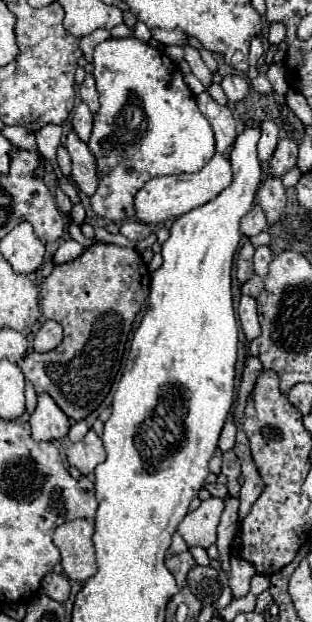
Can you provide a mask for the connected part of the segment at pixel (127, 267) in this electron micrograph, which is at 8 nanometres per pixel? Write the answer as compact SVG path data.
M93 244L87 248L81 258L55 266L51 276L41 284L40 305L46 319L59 322L64 330L63 342L51 352L29 352L21 360L21 370L25 378L35 386L37 392L47 392L57 406L71 418L83 420L87 418L109 394L111 384L121 368L121 356L125 352L125 342L131 332L133 320L141 310L143 302L147 300L149 292L149 270L143 258L123 246L115 244Z

